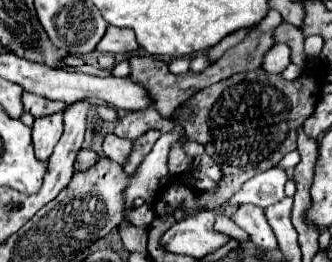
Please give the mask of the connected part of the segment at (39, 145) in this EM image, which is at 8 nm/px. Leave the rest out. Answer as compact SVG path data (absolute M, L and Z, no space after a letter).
M52 114L48 118L38 118L32 126L32 140L36 158L46 162L52 156L54 146L62 136L62 114Z

